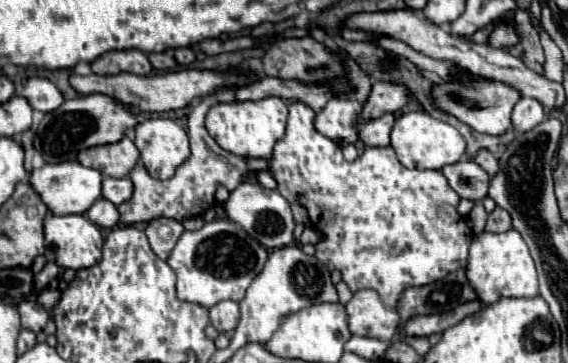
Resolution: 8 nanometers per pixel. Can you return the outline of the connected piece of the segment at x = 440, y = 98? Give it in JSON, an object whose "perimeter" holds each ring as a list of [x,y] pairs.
{"perimeter":[[[456,64],[450,66],[450,80],[442,80],[438,84],[432,84],[432,100],[436,110],[450,114],[454,118],[458,118],[460,122],[468,124],[470,128],[474,128],[480,134],[490,134],[490,136],[502,136],[512,128],[512,108],[516,104],[516,100],[520,100],[520,92],[516,92],[516,88],[512,88],[510,84],[500,84],[498,80],[488,80],[488,78],[472,78],[472,74]]]}

